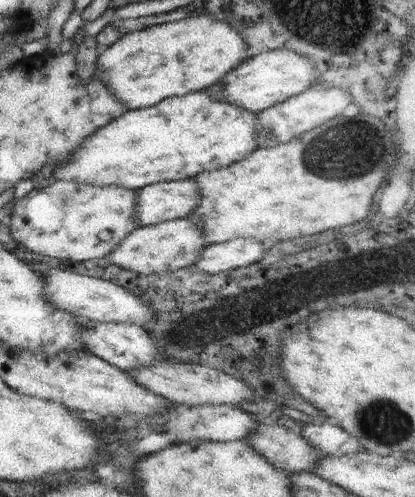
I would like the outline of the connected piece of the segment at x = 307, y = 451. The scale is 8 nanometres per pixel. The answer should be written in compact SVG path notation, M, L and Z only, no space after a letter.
M258 421L255 431L246 438L272 466L291 475L313 472L319 452L297 431L277 425L276 421Z

